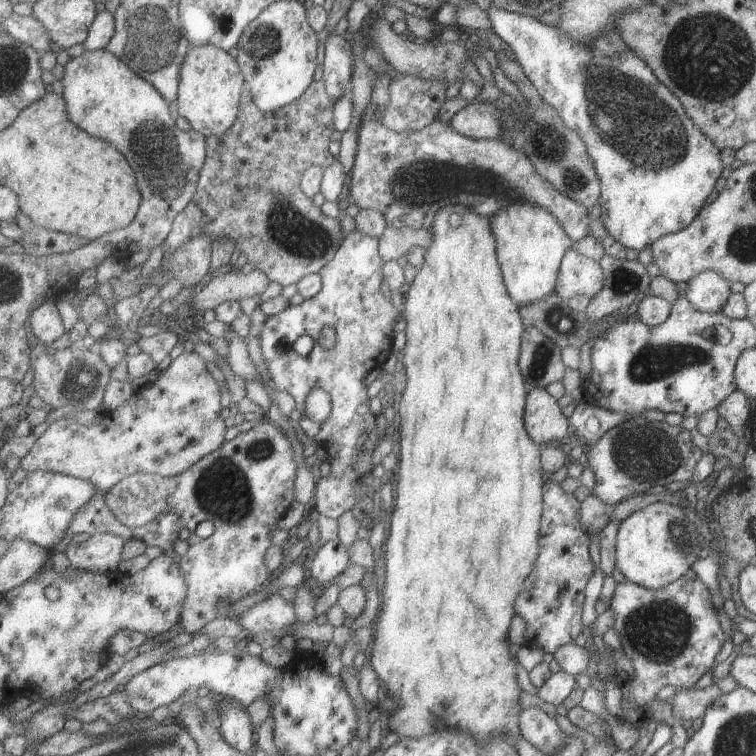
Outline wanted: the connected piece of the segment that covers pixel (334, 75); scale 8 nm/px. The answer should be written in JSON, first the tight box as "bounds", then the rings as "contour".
{"bounds":[323,33,354,100],"contour":[[[332,33],[325,42],[323,80],[326,82],[328,93],[336,100],[352,90],[351,73],[354,58],[350,45],[343,34]]]}

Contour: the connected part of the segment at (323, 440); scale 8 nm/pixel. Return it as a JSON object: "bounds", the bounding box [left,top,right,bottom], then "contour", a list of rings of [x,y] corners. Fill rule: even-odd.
{"bounds":[259,228,401,519],"contour":[[[355,228],[346,234],[335,258],[321,270],[323,277],[321,292],[313,298],[304,299],[300,305],[289,305],[289,308],[283,312],[268,317],[259,337],[271,380],[279,390],[287,391],[295,397],[297,410],[302,415],[296,426],[315,442],[315,447],[325,447],[330,454],[331,471],[315,486],[314,515],[322,514],[334,519],[339,518],[343,516],[345,510],[351,510],[359,500],[373,498],[375,492],[357,493],[357,486],[363,486],[363,480],[371,476],[371,452],[377,442],[375,415],[369,410],[369,398],[365,394],[363,380],[369,368],[378,369],[387,360],[391,350],[393,320],[401,314],[393,307],[391,301],[385,300],[385,296],[381,294],[381,266],[383,266],[383,259],[377,252],[377,238]],[[328,326],[334,326],[338,332],[336,347],[331,350],[325,350],[319,344],[319,339],[323,338],[323,330]],[[303,334],[311,336],[314,342],[312,351],[305,356],[298,355],[291,347],[291,344],[295,344],[295,340],[299,340]],[[313,388],[323,389],[331,396],[331,414],[322,423],[313,422],[311,418],[304,416],[305,400]]]}

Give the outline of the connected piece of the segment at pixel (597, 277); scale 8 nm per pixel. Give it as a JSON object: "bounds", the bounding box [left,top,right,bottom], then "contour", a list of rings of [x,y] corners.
{"bounds":[553,246,603,300],"contour":[[[569,246],[563,253],[554,284],[553,294],[561,300],[572,296],[595,296],[603,284],[603,275],[598,261],[579,254]]]}

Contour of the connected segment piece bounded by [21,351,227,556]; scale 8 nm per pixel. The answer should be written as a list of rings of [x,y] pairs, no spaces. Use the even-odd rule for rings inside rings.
[[[182,352],[166,371],[159,372],[159,378],[152,384],[145,385],[135,394],[118,406],[114,411],[101,412],[101,418],[92,425],[80,424],[72,419],[56,419],[47,427],[45,432],[37,439],[31,452],[21,459],[21,467],[27,472],[47,471],[49,473],[63,473],[72,477],[90,480],[96,484],[95,491],[89,494],[86,503],[81,507],[81,512],[74,516],[70,524],[70,532],[75,534],[113,533],[122,536],[125,540],[141,539],[148,546],[158,546],[164,554],[173,556],[175,542],[179,540],[181,530],[186,527],[185,521],[177,513],[161,513],[155,520],[145,526],[129,528],[125,526],[117,515],[109,508],[108,492],[120,480],[135,473],[155,473],[162,477],[180,475],[188,468],[198,463],[204,456],[215,452],[225,440],[227,424],[221,418],[221,390],[217,380],[211,376],[205,358],[197,352]]]

